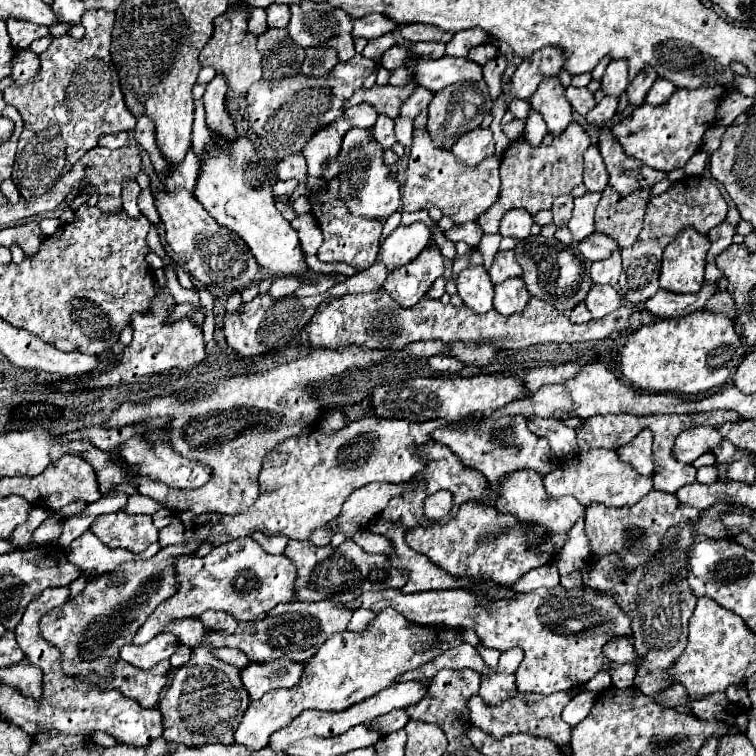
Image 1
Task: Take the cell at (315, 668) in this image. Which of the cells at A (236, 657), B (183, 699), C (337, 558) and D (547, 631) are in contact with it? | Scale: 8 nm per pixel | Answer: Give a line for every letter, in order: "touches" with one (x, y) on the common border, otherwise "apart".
A: apart
B: touches (240, 722)
C: apart
D: touches (416, 622)

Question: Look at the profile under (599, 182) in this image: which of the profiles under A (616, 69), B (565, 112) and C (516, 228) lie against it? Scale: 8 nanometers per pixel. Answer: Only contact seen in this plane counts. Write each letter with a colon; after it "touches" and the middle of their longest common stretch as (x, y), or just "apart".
A: apart
B: apart
C: apart

